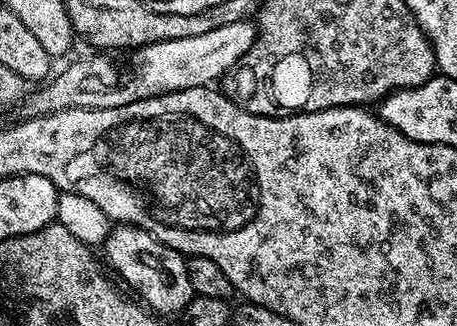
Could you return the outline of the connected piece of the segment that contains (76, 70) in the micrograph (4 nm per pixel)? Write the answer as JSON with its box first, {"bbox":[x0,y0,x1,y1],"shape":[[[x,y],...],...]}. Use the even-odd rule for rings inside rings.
{"bbox":[25,19,258,115],"shape":[[[247,19],[228,23],[228,27],[216,27],[216,31],[204,31],[204,35],[157,41],[135,48],[129,54],[131,57],[127,65],[113,61],[110,55],[86,57],[83,61],[72,62],[58,78],[55,76],[37,88],[40,90],[34,98],[32,95],[25,102],[25,112],[41,115],[59,113],[65,109],[111,109],[140,99],[158,97],[161,93],[209,86],[217,77],[228,71],[230,73],[238,65],[258,35],[255,22]]]}

